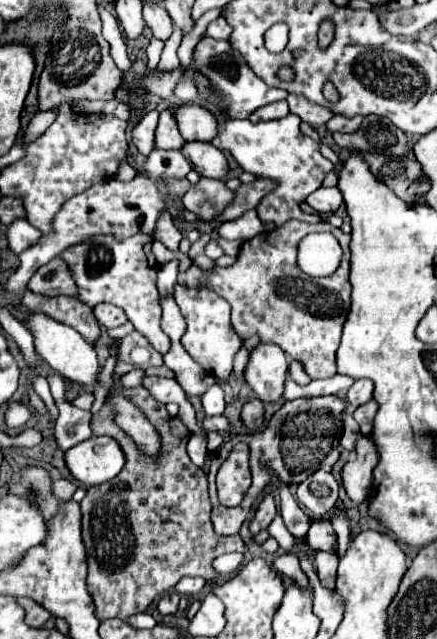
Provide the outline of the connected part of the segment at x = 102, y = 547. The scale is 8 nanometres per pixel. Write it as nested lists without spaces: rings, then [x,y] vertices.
[[[123,388],[123,390],[121,390],[121,396],[127,396],[135,406],[139,406],[141,412],[145,412],[147,420],[151,420],[153,428],[159,432],[159,436],[161,436],[161,440],[163,440],[163,452],[159,454],[159,460],[151,460],[151,456],[143,456],[143,452],[139,452],[139,448],[135,448],[135,442],[127,436],[127,432],[123,432],[123,430],[115,424],[115,410],[111,408],[109,398],[107,398],[107,402],[103,404],[103,408],[101,408],[97,414],[93,414],[93,420],[91,420],[93,434],[95,434],[95,436],[111,436],[111,438],[115,438],[115,440],[121,444],[121,448],[123,448],[123,452],[125,452],[125,456],[127,456],[127,464],[125,464],[125,468],[121,470],[119,476],[115,476],[115,478],[109,480],[107,484],[89,486],[89,488],[87,488],[87,496],[81,500],[83,544],[85,544],[85,552],[87,552],[87,566],[89,566],[89,572],[87,572],[87,588],[89,588],[89,594],[93,596],[95,616],[97,616],[99,620],[109,620],[109,618],[127,620],[127,618],[133,616],[133,614],[145,612],[145,610],[149,608],[149,604],[151,604],[159,594],[175,588],[175,584],[177,584],[183,576],[201,576],[201,578],[205,578],[205,580],[215,580],[215,578],[217,578],[217,572],[215,572],[215,568],[213,568],[213,560],[215,560],[217,556],[227,554],[227,552],[245,552],[245,542],[243,542],[243,538],[241,538],[239,534],[235,534],[235,536],[217,536],[217,534],[213,532],[213,526],[211,526],[211,520],[209,520],[209,516],[211,516],[211,502],[209,502],[209,492],[207,492],[207,476],[205,476],[205,472],[203,472],[201,468],[197,468],[197,466],[189,460],[187,450],[185,450],[187,440],[185,440],[185,442],[171,442],[171,440],[167,440],[167,438],[163,436],[163,434],[185,434],[183,428],[179,428],[179,432],[173,432],[173,430],[169,428],[169,422],[181,422],[181,420],[179,420],[179,418],[171,418],[171,416],[167,414],[165,406],[163,406],[161,402],[157,402],[145,388]]]

